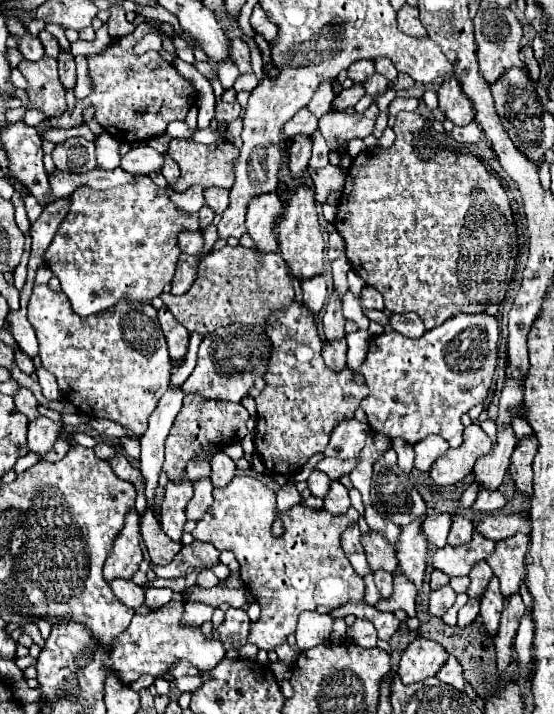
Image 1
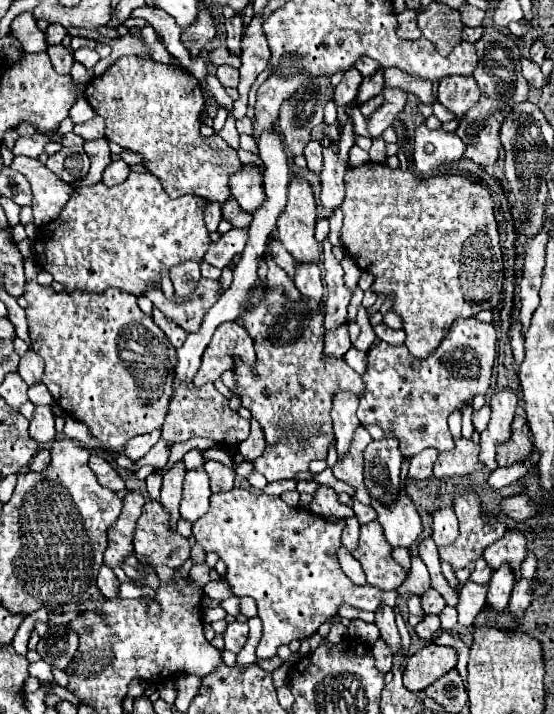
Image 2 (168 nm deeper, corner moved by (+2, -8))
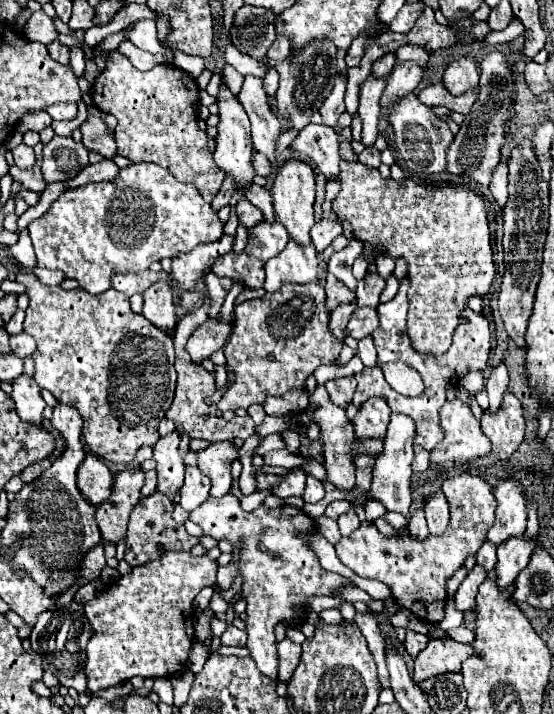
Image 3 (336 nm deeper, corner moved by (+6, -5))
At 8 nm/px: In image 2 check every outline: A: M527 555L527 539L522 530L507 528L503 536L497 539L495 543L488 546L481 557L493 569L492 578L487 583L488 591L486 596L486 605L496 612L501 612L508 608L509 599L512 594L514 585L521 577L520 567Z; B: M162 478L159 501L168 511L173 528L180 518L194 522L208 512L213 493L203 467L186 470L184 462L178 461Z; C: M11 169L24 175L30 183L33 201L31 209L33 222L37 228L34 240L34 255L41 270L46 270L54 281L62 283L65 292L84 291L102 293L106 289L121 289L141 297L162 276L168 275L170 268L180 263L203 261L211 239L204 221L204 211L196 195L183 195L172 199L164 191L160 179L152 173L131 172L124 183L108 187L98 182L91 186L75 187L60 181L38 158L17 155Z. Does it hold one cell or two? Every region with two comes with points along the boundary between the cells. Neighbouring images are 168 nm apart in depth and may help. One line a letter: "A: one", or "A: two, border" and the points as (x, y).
A: two, border (493, 570), (503, 562), (507, 562), (516, 579)
B: two, border (186, 470), (183, 476), (182, 492), (178, 507), (181, 517)
C: two, border (75, 190), (68, 196), (59, 213), (50, 222), (37, 228)

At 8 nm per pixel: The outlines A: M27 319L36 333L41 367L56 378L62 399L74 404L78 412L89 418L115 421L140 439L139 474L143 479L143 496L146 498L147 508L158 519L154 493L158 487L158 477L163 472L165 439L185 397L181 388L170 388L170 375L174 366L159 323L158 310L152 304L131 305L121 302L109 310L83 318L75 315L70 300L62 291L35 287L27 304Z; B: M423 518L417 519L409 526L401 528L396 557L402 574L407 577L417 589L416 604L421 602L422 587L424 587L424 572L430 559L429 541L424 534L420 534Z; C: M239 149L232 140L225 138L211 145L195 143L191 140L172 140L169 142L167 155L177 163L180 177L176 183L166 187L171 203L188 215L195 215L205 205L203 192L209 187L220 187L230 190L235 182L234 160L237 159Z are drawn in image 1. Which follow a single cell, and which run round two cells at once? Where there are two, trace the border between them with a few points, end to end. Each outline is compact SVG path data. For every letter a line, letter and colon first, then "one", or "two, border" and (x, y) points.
A: two, border (169, 386), (149, 415), (145, 431), (139, 438)
B: one
C: two, border (169, 185), (178, 192), (182, 192), (194, 185), (198, 185), (204, 190)

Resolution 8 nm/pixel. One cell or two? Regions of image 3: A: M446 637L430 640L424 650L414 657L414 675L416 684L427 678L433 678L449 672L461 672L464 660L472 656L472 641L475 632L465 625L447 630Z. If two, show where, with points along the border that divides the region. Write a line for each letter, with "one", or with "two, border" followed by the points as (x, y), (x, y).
A: two, border (446, 636), (458, 641), (470, 645)

